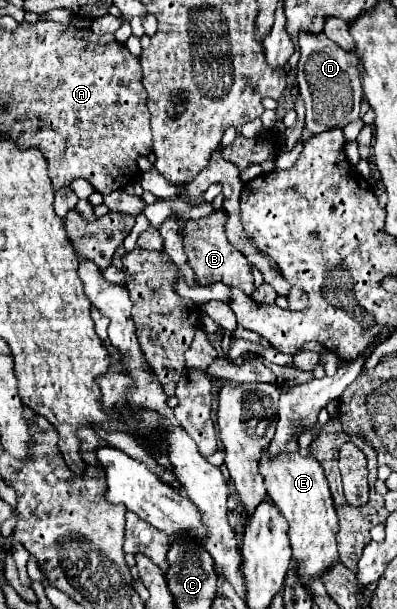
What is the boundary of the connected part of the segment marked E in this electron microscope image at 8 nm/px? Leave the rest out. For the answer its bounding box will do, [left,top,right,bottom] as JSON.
[260,449,338,583]

